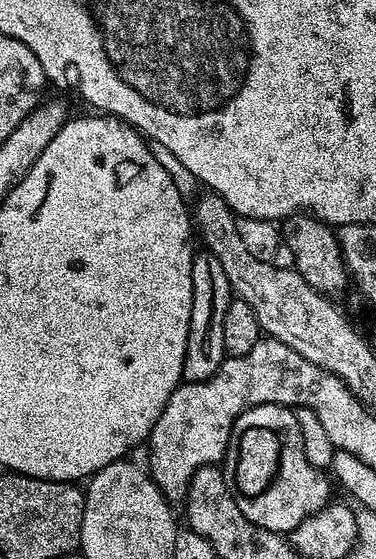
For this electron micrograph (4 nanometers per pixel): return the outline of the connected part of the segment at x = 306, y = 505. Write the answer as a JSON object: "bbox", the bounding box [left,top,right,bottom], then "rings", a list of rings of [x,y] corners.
{"bbox":[232,404,333,534],"rings":[[[272,404],[272,474],[262,490],[254,494],[233,494],[232,497],[234,502],[238,502],[238,510],[242,510],[242,514],[246,514],[250,522],[254,522],[254,526],[262,526],[271,532],[291,534],[300,523],[310,518],[310,514],[322,510],[330,503],[331,496],[328,495],[331,494],[333,485],[330,480],[328,485],[324,475],[321,469],[310,466],[310,462],[306,462],[306,454],[302,450],[302,430],[298,426],[295,411],[287,404]]]}

